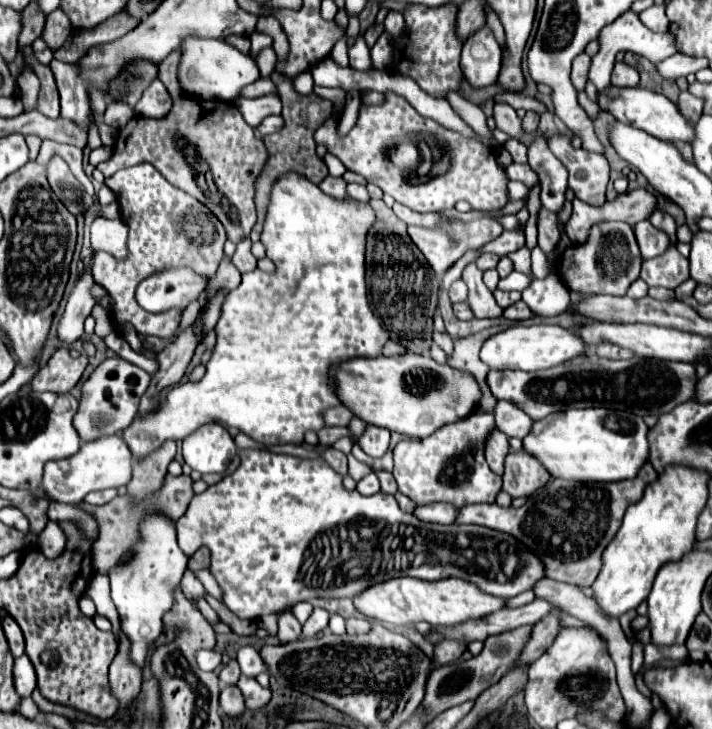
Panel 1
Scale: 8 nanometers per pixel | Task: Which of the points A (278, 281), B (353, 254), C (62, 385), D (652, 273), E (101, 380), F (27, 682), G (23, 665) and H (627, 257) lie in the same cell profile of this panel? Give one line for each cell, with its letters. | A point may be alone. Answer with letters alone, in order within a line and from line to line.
A B
C
D
E
F G
H

